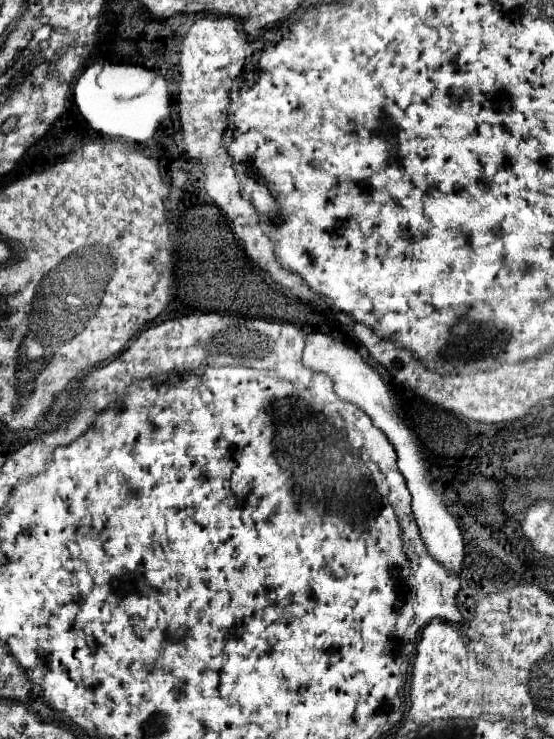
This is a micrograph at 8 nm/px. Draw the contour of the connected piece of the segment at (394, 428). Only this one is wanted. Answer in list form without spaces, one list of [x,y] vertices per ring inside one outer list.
[[[311,332],[305,336],[305,366],[311,370],[317,370],[317,372],[323,370],[325,374],[329,374],[331,380],[335,382],[335,394],[347,402],[353,402],[363,412],[367,412],[367,416],[375,422],[375,426],[381,428],[387,434],[387,438],[393,442],[393,448],[397,452],[399,470],[405,476],[407,488],[413,496],[413,514],[415,514],[417,526],[421,530],[423,544],[427,546],[427,552],[441,566],[449,568],[451,576],[459,576],[461,568],[463,568],[463,558],[465,558],[465,544],[463,544],[459,524],[451,516],[451,512],[445,508],[441,494],[437,494],[433,490],[433,482],[425,472],[423,448],[421,448],[415,432],[405,424],[405,420],[397,412],[393,396],[391,396],[387,384],[383,382],[383,378],[377,374],[377,370],[373,370],[361,358],[361,354],[355,348],[347,346],[341,340],[335,340],[329,334],[321,334],[321,332]]]

